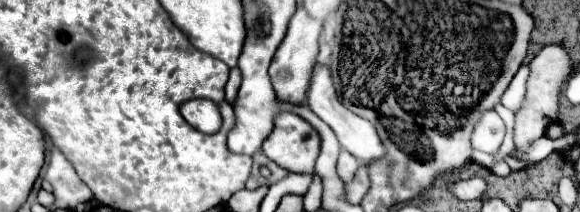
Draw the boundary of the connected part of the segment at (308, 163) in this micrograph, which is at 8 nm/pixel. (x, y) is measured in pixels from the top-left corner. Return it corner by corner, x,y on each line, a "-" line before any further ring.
282,111
276,115
274,129
262,143
262,151
286,171
312,173
320,151
320,139
304,119

